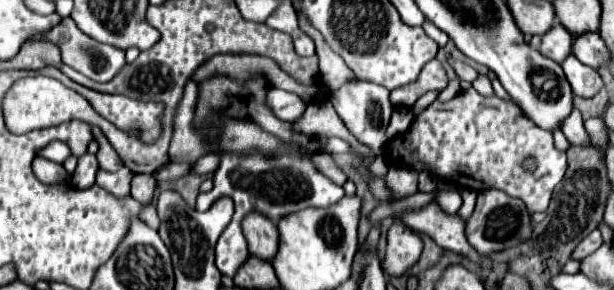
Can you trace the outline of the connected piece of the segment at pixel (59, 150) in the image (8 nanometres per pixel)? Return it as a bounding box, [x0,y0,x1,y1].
[38,141,72,163]

